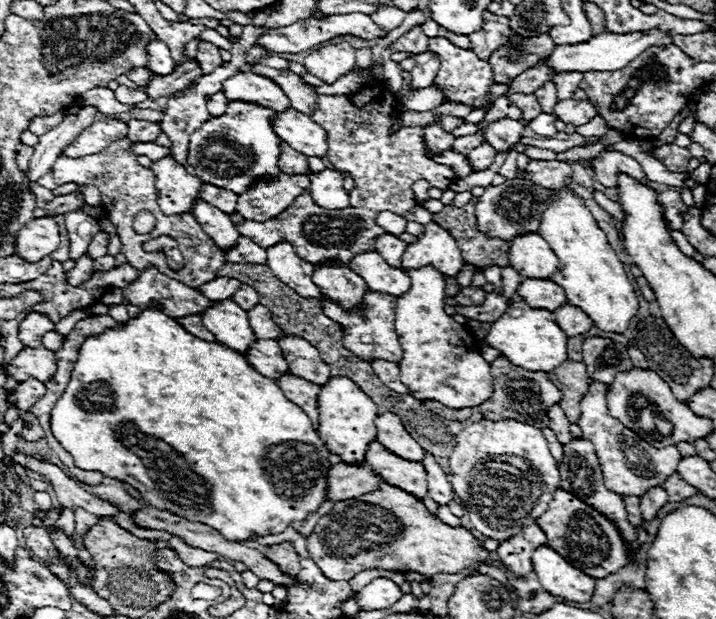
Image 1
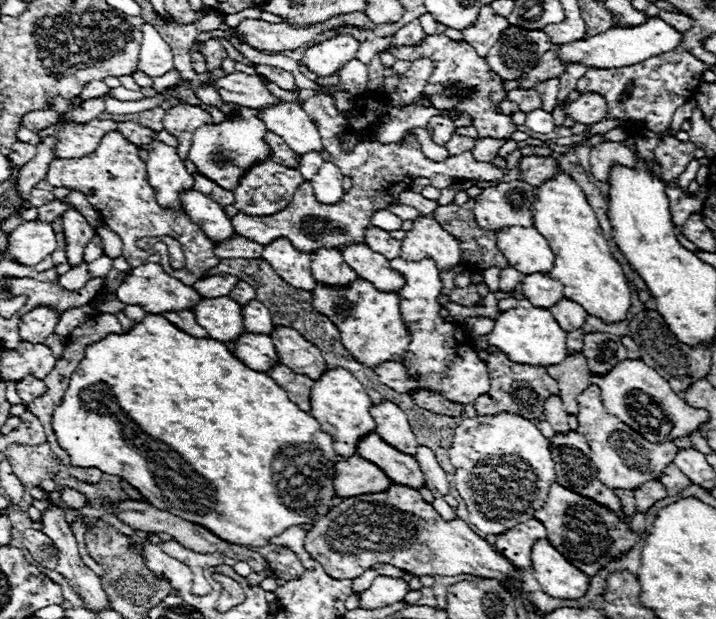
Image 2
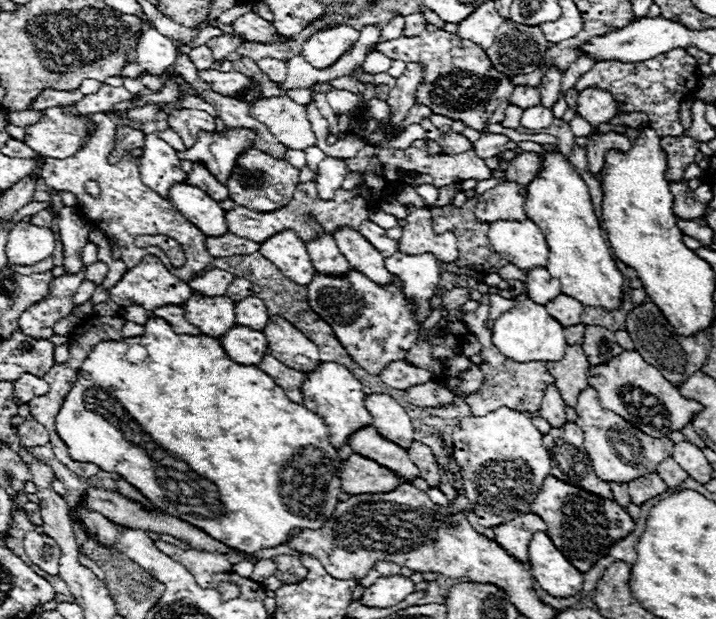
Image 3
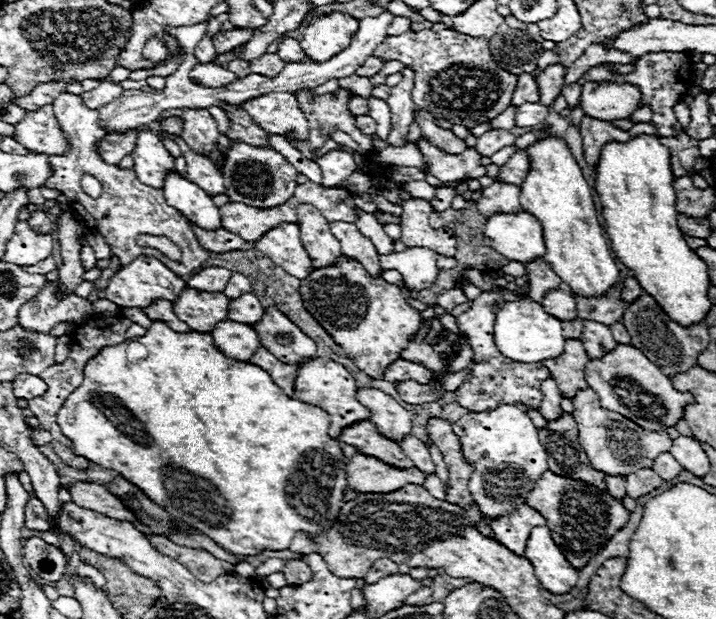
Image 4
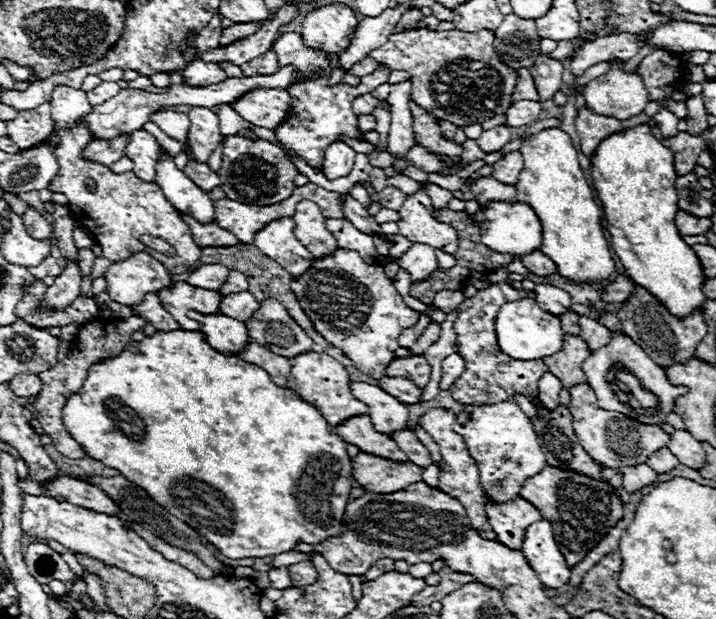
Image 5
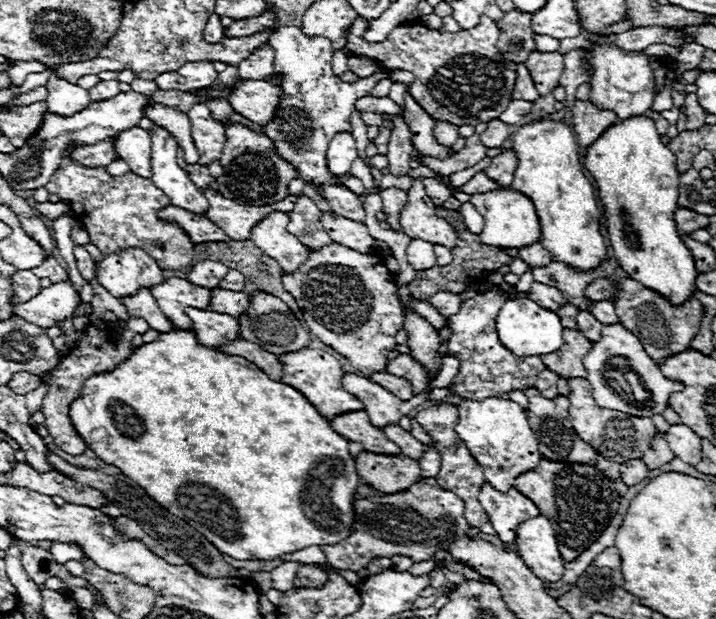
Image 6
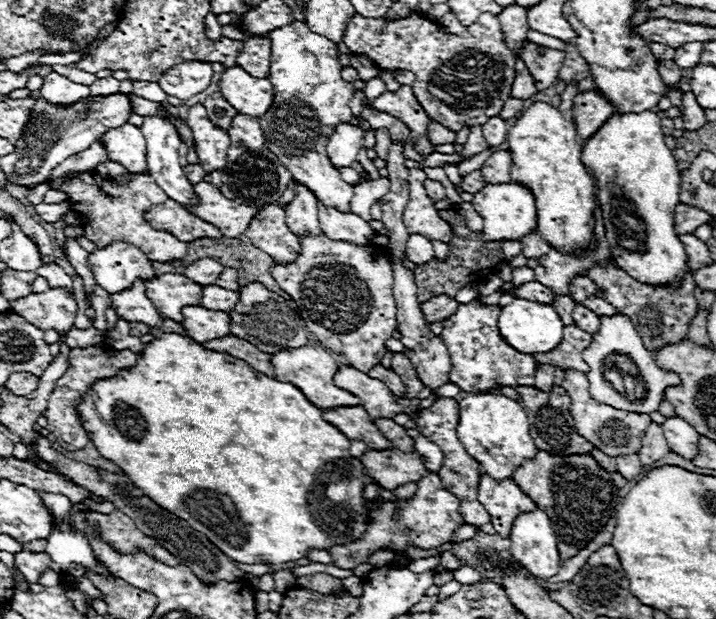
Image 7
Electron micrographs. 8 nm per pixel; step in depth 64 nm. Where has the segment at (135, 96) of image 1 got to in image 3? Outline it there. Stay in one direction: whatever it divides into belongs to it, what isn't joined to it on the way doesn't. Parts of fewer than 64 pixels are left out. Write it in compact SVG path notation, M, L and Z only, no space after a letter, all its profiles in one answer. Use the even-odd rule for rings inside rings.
M102 84L100 90L96 94L86 94L80 102L78 102L78 110L82 110L84 114L94 114L94 112L106 112L112 108L112 104L122 102L122 100L130 100L132 94L128 90L124 90L122 86L108 86Z

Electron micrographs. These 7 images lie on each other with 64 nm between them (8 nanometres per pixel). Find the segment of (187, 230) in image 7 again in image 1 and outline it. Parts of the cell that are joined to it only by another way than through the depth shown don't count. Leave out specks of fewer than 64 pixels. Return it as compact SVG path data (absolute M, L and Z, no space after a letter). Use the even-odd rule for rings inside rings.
M240 236L238 244L232 250L224 252L224 258L228 262L266 262L266 250L250 238Z

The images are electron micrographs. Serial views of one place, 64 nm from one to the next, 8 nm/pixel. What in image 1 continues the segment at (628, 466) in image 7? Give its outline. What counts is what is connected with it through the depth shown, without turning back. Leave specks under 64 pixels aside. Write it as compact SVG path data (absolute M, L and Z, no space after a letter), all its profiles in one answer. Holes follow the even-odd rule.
M654 486L650 488L646 494L640 496L640 512L644 520L652 520L656 516L656 512L668 502L668 494L664 492L662 486Z

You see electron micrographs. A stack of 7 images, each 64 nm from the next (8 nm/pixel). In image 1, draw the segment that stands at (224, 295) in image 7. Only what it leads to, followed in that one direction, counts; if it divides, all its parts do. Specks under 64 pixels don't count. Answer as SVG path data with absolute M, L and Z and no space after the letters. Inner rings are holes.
M256 304L252 310L248 310L248 318L250 318L250 328L254 330L254 334L258 334L258 338L280 338L284 332L278 328L278 324L272 320L272 314L266 306Z

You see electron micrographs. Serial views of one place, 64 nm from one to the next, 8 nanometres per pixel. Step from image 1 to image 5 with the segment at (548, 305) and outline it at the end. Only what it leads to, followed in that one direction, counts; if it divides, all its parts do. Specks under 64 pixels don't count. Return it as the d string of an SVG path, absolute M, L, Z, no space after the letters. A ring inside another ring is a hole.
M534 250L530 254L524 254L524 256L520 256L520 260L532 274L546 276L556 270L556 264L550 262L550 258L546 254L542 254L542 250Z

